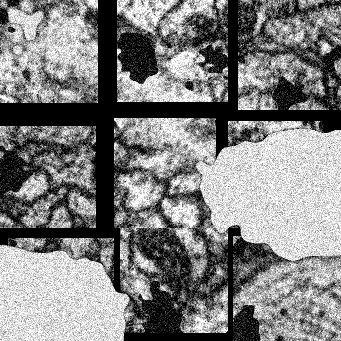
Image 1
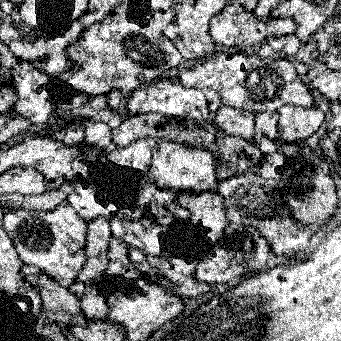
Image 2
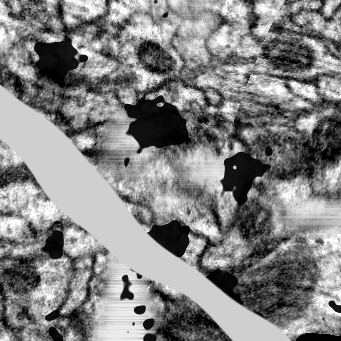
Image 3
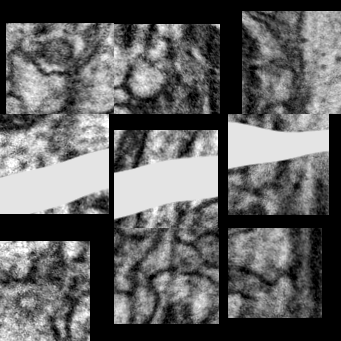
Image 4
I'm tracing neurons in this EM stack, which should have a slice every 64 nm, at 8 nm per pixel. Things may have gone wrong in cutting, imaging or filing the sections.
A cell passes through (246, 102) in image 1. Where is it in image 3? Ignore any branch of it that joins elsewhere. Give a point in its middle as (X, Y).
(265, 86)

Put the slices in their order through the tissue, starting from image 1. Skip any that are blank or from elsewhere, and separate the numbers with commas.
1, 4, 2, 3

